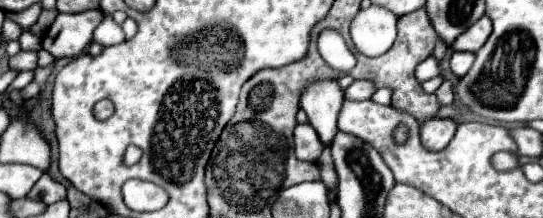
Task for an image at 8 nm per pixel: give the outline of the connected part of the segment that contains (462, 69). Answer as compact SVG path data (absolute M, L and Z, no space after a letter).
M452 52L450 56L450 70L454 72L454 76L464 76L470 66L474 62L474 54L472 52Z

